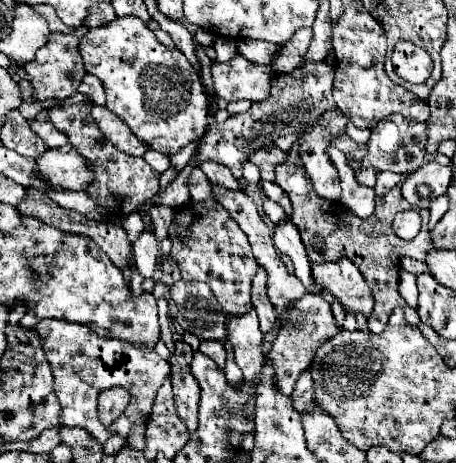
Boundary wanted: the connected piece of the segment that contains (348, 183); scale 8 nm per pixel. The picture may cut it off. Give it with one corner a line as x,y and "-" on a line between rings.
330,147
328,153
330,153
330,159
334,161
334,165
338,169
340,183
342,183
340,203
344,203
350,211
354,211
362,219
370,217
374,213
374,189
368,189
356,181
354,171
348,169
348,161
340,149

